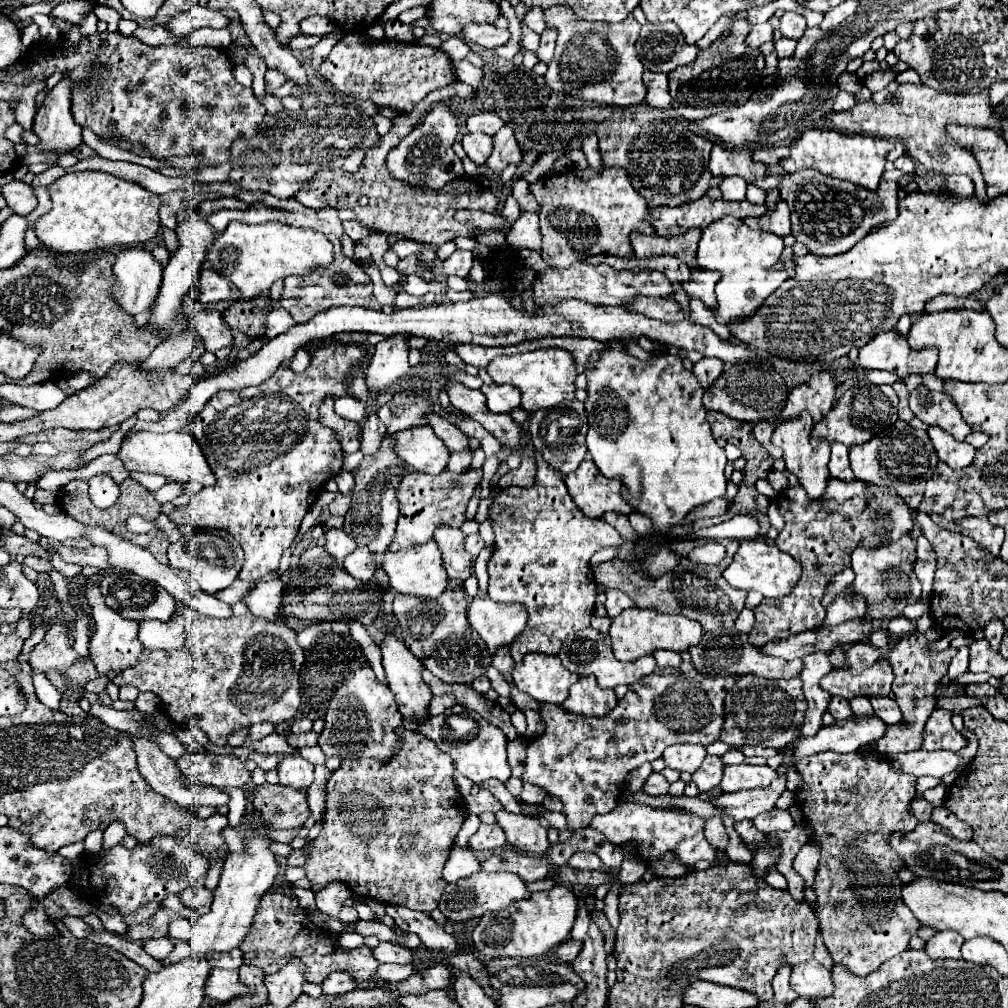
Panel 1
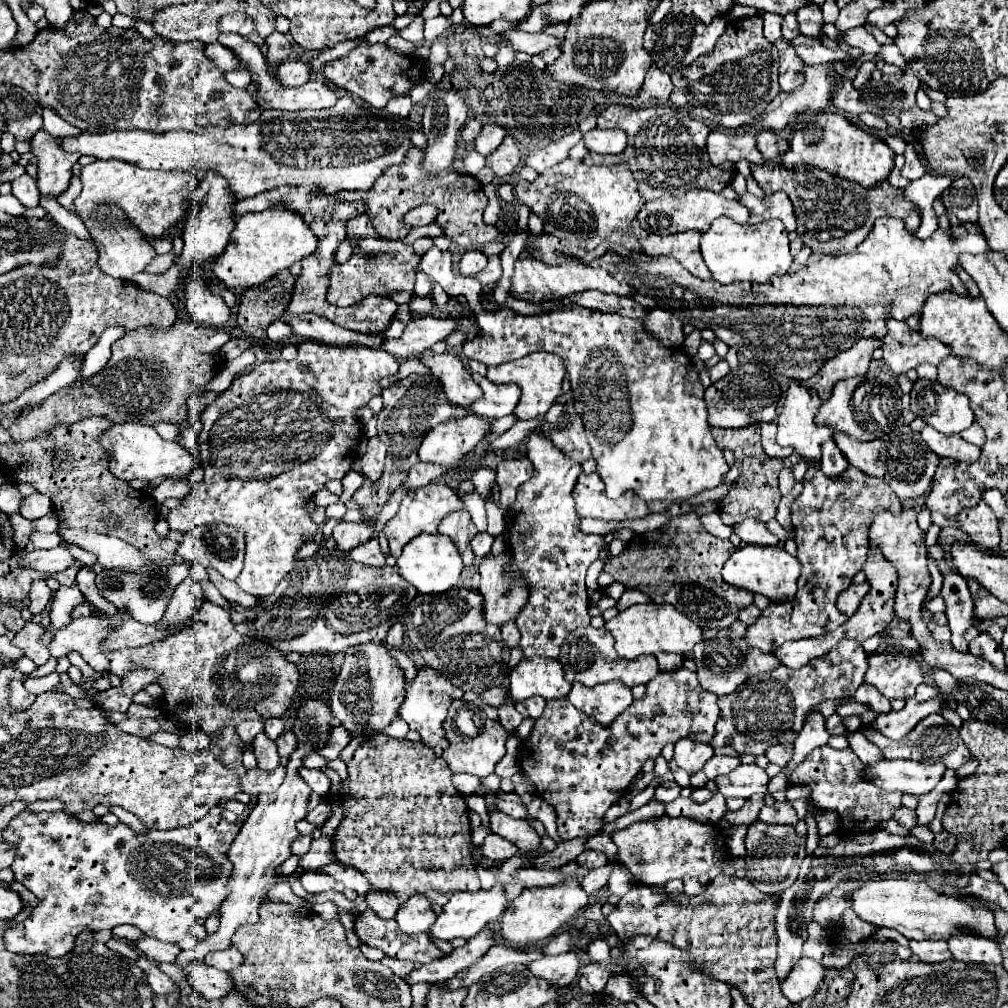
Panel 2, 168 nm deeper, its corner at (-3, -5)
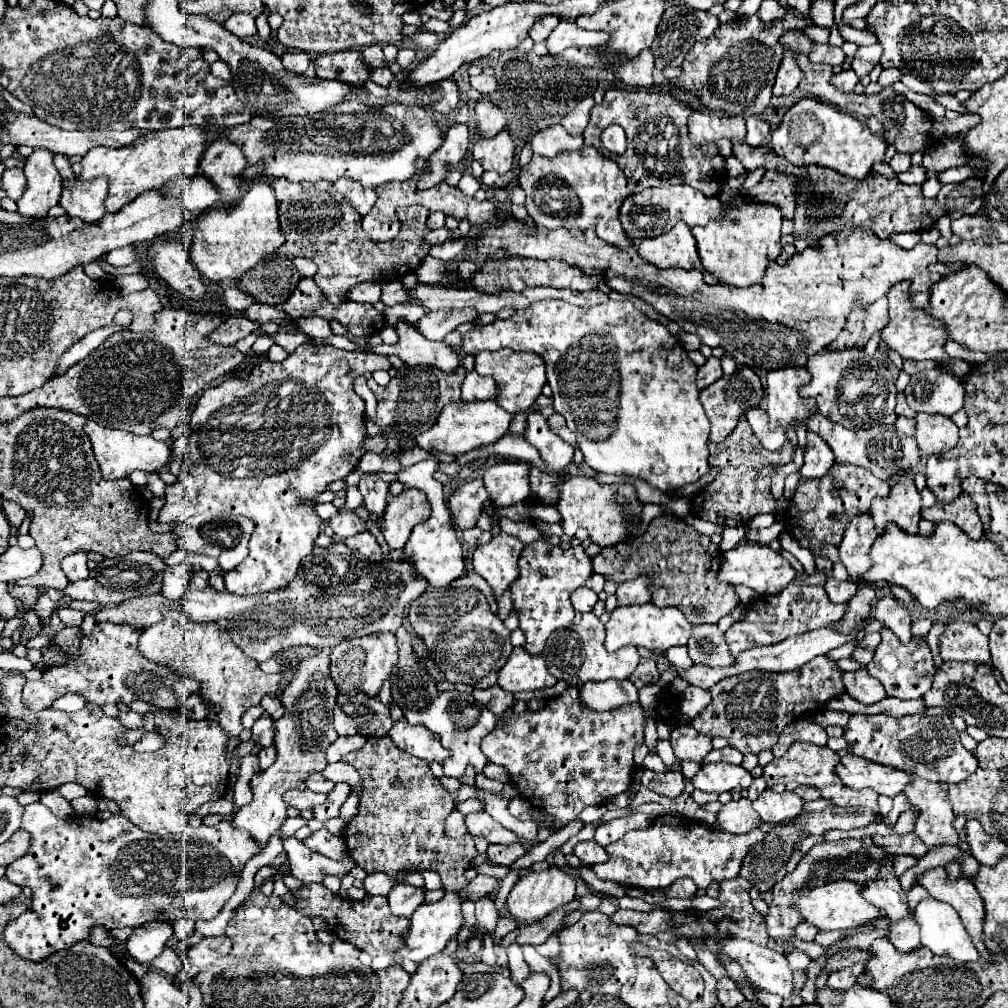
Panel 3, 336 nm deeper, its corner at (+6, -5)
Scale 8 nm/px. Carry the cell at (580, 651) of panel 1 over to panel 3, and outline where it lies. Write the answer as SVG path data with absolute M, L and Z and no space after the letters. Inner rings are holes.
M584 613L580 623L572 623L564 629L554 631L552 637L546 641L544 657L546 657L546 667L550 675L574 687L588 681L628 679L640 661L640 655L632 645L618 649L618 653L608 653L604 649L604 625L594 613Z

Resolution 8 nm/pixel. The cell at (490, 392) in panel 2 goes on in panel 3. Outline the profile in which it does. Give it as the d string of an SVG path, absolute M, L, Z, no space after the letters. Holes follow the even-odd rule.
M468 371L462 381L462 401L486 401L494 399L496 385L492 377L478 375L476 371Z

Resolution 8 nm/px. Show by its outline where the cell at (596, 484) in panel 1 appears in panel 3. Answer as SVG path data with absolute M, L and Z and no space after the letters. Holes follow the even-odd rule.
M572 477L566 479L560 487L558 501L554 507L560 513L560 527L562 531L572 537L576 529L586 527L590 533L590 541L600 545L600 547L614 547L622 543L628 535L628 523L630 527L636 525L640 513L642 513L642 503L636 497L636 489L630 483L614 483L614 485L602 485L596 479L590 477Z

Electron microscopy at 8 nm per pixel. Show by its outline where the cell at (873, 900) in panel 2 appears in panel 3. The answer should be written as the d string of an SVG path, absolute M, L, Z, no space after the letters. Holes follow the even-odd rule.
M830 881L830 883L824 883L820 887L814 887L808 895L802 895L798 897L792 907L798 909L802 921L814 925L816 929L820 931L838 931L838 929L852 929L852 927L858 927L866 921L872 921L872 919L878 919L880 913L878 913L878 907L874 907L872 903L868 901L862 901L862 885L860 883L854 883L854 881Z

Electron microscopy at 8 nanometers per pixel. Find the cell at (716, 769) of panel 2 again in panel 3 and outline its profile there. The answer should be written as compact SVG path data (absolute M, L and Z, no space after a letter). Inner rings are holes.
M724 747L724 749L720 749L720 751L710 751L704 761L712 761L712 763L726 761L726 763L742 765L742 753L740 753L738 749L734 749L734 747Z

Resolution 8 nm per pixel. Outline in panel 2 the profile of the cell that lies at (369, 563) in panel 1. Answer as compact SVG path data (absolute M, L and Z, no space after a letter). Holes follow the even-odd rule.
M371 539L371 541L355 547L349 555L351 555L353 561L357 561L361 565L367 565L367 567L381 567L381 565L385 565L385 555L381 553L377 539Z

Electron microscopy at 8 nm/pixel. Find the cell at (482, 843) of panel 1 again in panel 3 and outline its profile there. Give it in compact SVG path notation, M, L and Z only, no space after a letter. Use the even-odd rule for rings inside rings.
M514 841L512 845L490 845L488 847L488 859L498 865L512 865L524 853L526 853L526 847L520 841Z

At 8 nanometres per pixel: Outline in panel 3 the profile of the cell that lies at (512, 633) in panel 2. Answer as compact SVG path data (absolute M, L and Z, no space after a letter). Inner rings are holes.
M504 591L502 597L498 597L498 617L504 621L512 611L514 611L514 605L510 599L510 591Z

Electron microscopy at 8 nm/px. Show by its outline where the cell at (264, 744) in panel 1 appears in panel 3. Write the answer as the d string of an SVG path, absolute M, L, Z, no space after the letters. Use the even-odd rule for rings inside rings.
M338 761L336 763L328 764L322 771L322 775L327 779L338 783L338 781L344 781L348 783L350 787L354 787L354 793L360 797L364 787L362 787L362 777L358 775L358 771L350 765L350 763L342 763Z

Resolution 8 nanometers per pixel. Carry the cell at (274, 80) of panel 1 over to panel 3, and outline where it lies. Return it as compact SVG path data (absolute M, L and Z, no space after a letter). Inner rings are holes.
M290 51L290 53L282 55L282 63L284 63L286 71L302 75L310 65L310 55L306 51Z

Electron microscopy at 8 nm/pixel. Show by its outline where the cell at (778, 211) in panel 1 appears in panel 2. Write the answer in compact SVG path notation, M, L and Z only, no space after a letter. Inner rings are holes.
M783 191L765 195L763 199L757 199L751 193L747 193L739 201L747 205L747 209L751 209L751 223L761 223L767 219L781 219L785 223L787 233L793 233L797 229L797 223L793 217L793 205Z

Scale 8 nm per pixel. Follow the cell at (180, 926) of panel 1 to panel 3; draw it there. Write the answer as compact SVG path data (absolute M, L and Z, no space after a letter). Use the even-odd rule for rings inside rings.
M32 803L26 807L24 811L24 817L22 817L22 829L26 829L30 835L32 835L32 847L30 847L30 853L28 857L22 857L14 863L10 863L6 867L6 877L16 883L16 885L22 885L22 887L30 887L32 889L32 905L30 909L20 915L16 921L12 921L8 925L8 929L4 931L4 941L24 959L30 959L30 961L42 961L46 957L50 957L52 953L56 951L62 951L62 949L70 949L72 945L80 943L80 941L88 941L90 933L92 933L92 927L100 925L104 929L118 929L118 927L140 927L144 923L150 923L150 921L176 921L176 919L184 919L184 917L190 917L190 919L212 919L220 913L220 909L224 907L224 903L234 895L236 891L236 883L240 879L240 873L242 873L242 867L248 863L248 859L252 859L254 855L258 855L264 847L248 833L248 831L240 831L236 827L232 827L230 821L220 821L218 825L214 827L206 827L206 825L200 825L198 829L192 829L192 837L184 837L184 835L178 835L178 837L158 837L154 833L146 833L134 825L128 823L128 819L124 815L112 815L110 819L106 821L100 821L96 817L90 817L90 815L84 815L84 817L68 817L68 819L58 819L48 807L44 807L42 803Z

